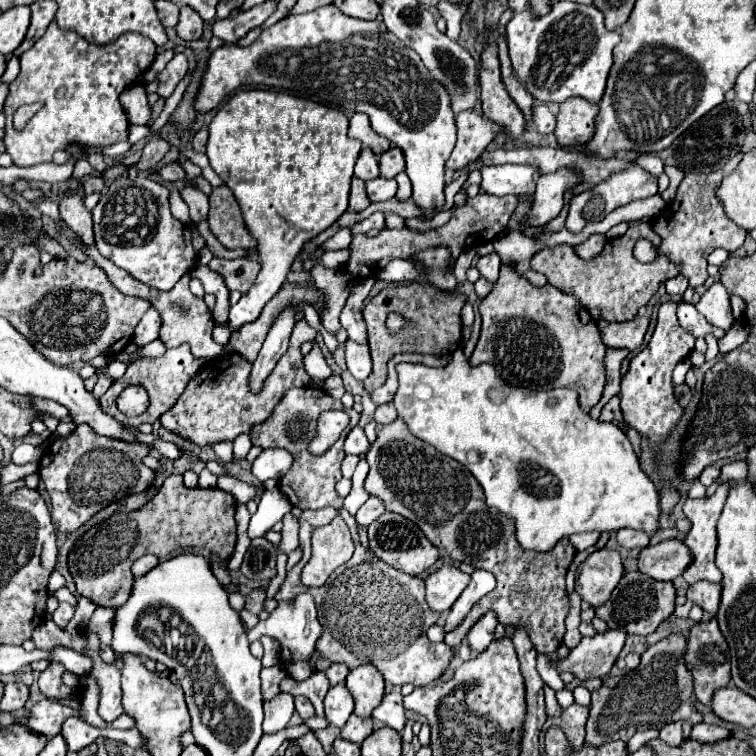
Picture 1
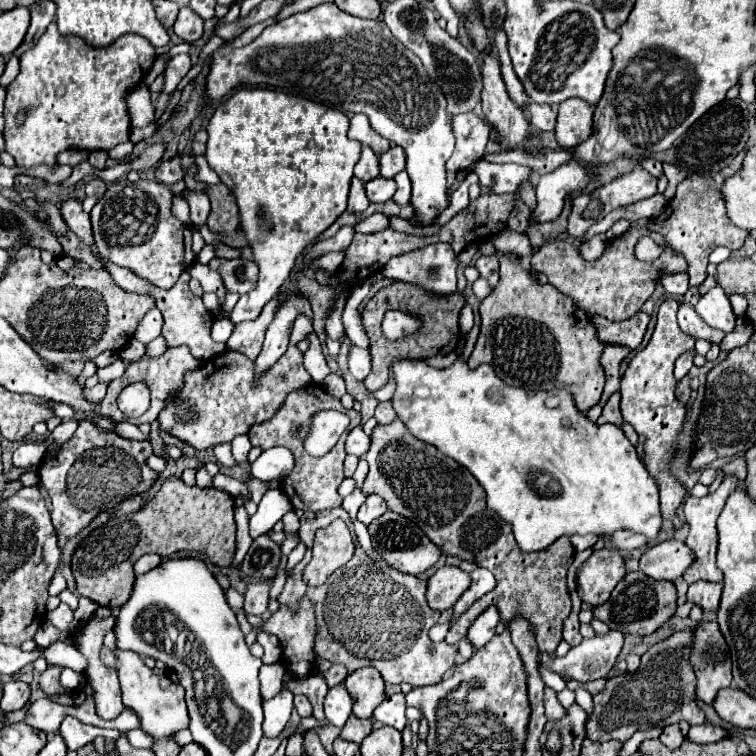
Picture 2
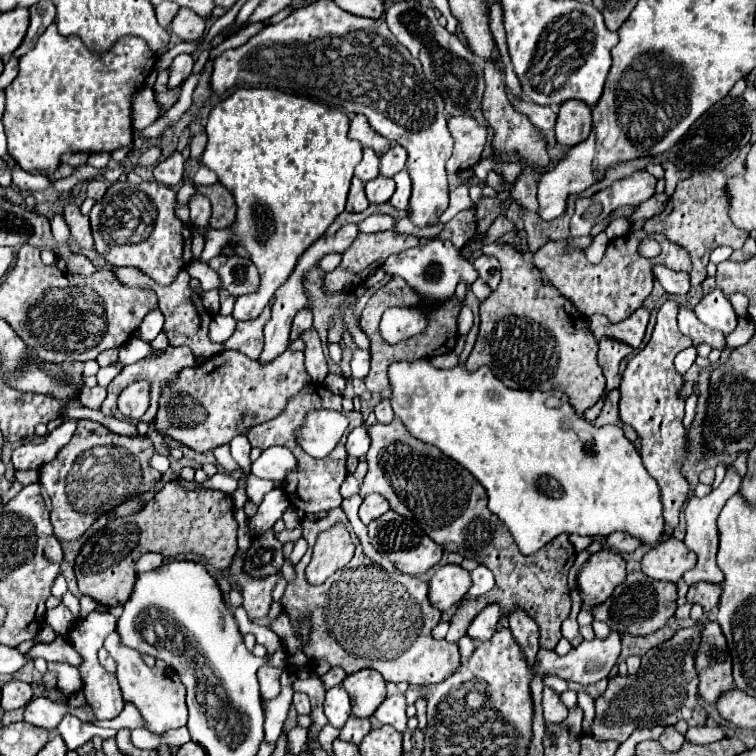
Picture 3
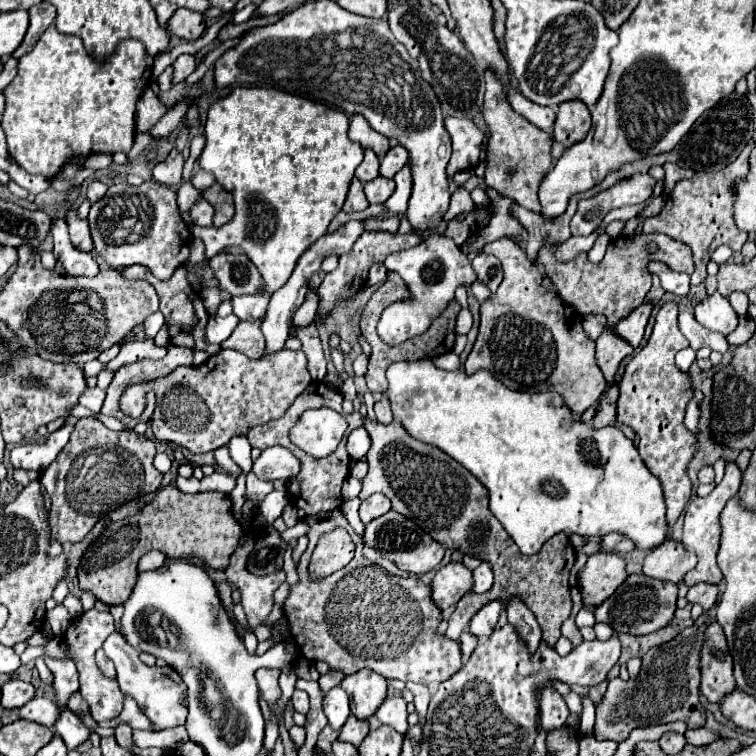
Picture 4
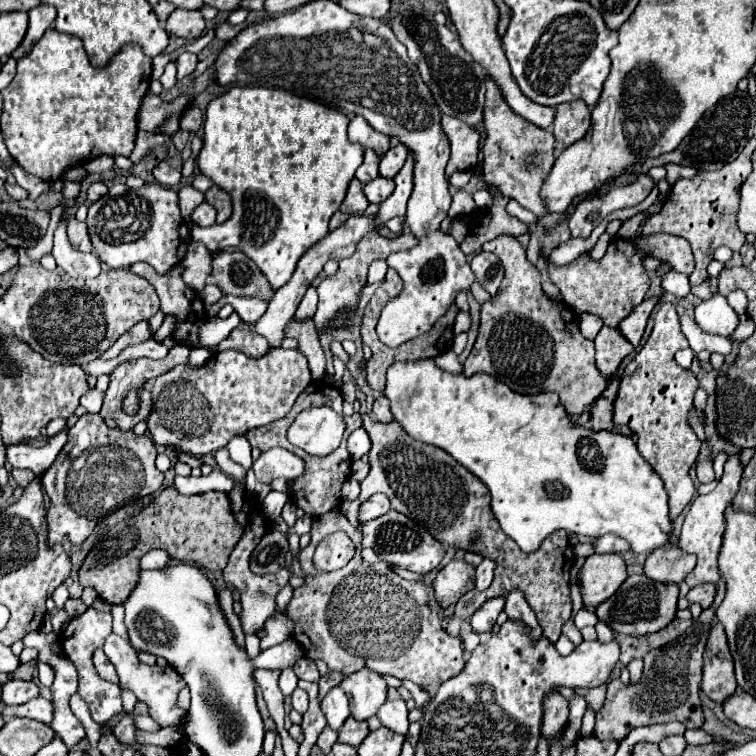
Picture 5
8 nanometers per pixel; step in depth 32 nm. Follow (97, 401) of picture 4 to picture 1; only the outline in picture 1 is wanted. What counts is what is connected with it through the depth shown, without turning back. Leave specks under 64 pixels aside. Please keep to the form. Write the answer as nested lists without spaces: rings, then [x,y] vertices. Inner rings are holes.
[[[102,366],[102,368],[98,368],[98,370],[96,370],[98,382],[96,382],[94,390],[92,390],[92,394],[94,394],[96,398],[100,398],[100,396],[102,396],[102,394],[104,394],[104,392],[106,392],[106,390],[112,386],[112,382],[114,382],[114,380],[112,380],[112,378],[110,378],[110,376],[104,372],[104,370],[106,370],[106,366]]]

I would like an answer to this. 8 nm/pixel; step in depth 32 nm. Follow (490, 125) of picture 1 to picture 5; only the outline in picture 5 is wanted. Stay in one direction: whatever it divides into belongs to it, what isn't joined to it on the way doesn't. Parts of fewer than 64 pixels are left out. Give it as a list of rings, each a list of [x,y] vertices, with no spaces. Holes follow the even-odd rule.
[[[444,116],[442,128],[450,140],[452,156],[446,166],[446,176],[452,176],[456,170],[474,170],[478,164],[478,150],[480,150],[480,132],[476,128],[468,128],[464,120]]]

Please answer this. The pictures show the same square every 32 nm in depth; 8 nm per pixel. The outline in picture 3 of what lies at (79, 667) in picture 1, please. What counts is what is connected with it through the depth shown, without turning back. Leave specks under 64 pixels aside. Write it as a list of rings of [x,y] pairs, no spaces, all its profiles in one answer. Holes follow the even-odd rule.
[[[58,636],[49,644],[37,644],[33,646],[27,654],[32,660],[41,657],[51,662],[67,662],[76,668],[82,662],[80,655],[62,636]]]

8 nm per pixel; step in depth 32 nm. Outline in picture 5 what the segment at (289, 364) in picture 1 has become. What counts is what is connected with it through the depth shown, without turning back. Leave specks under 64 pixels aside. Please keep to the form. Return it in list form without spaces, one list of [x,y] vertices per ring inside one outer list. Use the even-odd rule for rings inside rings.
[[[310,286],[310,288],[308,288],[308,292],[306,292],[306,296],[302,298],[302,302],[300,302],[300,306],[298,306],[296,314],[306,314],[306,318],[312,318],[312,316],[314,316],[314,312],[316,312],[316,304],[318,304],[316,288],[314,288],[314,286]],[[276,348],[258,360],[248,358],[246,354],[236,352],[236,350],[216,352],[200,368],[190,368],[184,364],[184,366],[176,366],[168,374],[148,380],[148,390],[154,396],[154,410],[148,416],[146,424],[156,444],[176,446],[194,456],[216,452],[218,448],[224,448],[232,436],[246,434],[250,428],[264,426],[264,424],[284,418],[288,410],[292,408],[294,400],[298,398],[298,394],[304,392],[304,388],[310,382],[312,378],[308,372],[308,362],[300,350]]]

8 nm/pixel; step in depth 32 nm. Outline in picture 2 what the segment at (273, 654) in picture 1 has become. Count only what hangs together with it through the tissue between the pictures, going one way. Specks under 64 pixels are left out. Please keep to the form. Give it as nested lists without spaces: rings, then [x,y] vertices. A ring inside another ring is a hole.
[[[260,631],[256,641],[264,648],[264,655],[262,657],[264,664],[273,664],[280,658],[282,648],[276,636]]]

